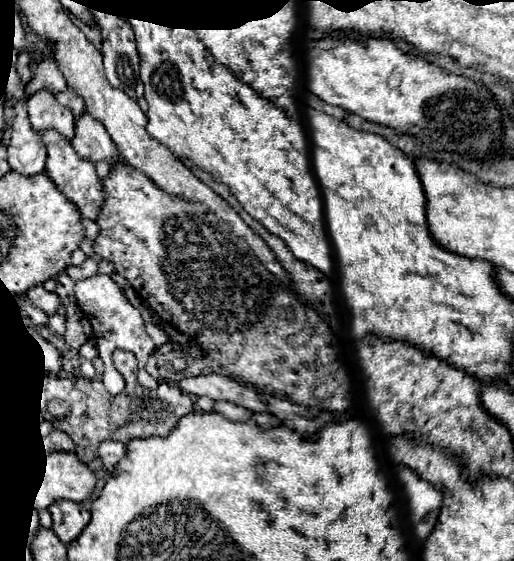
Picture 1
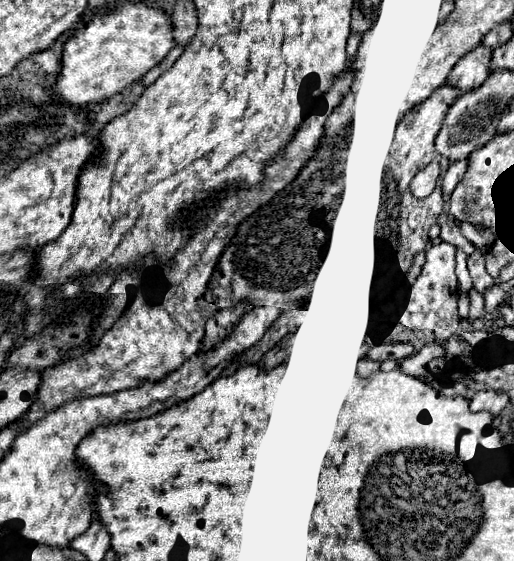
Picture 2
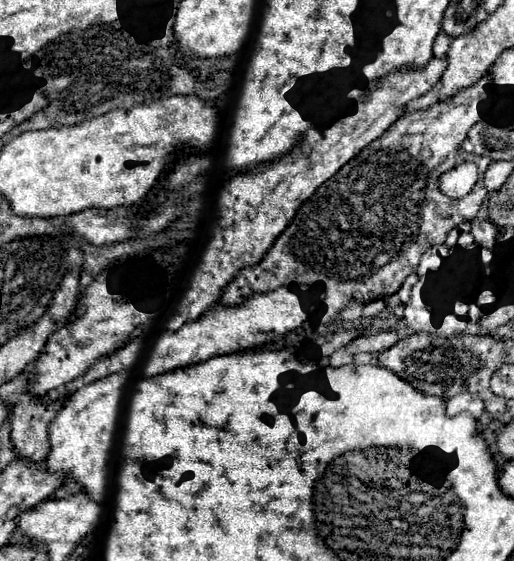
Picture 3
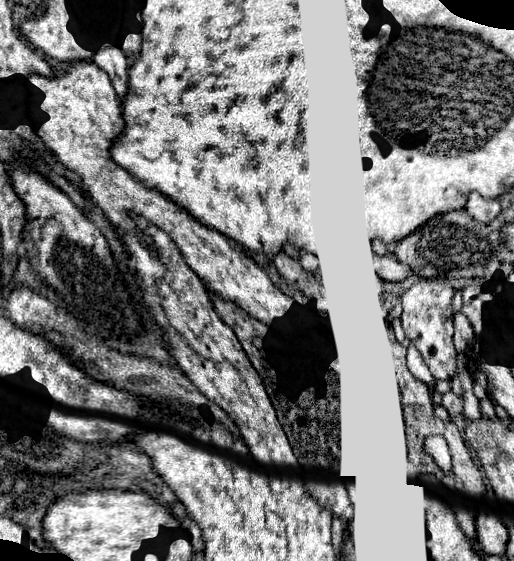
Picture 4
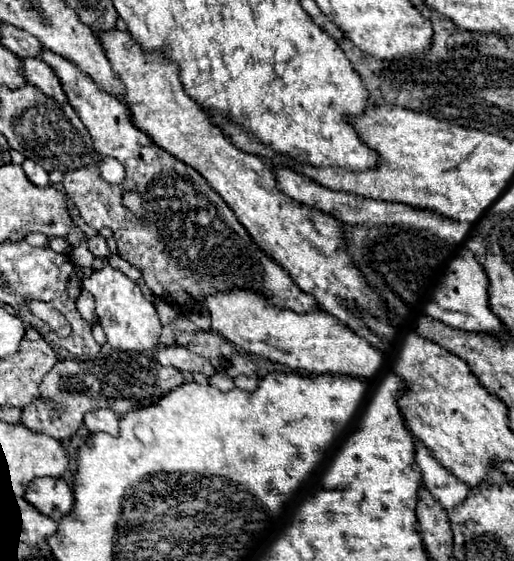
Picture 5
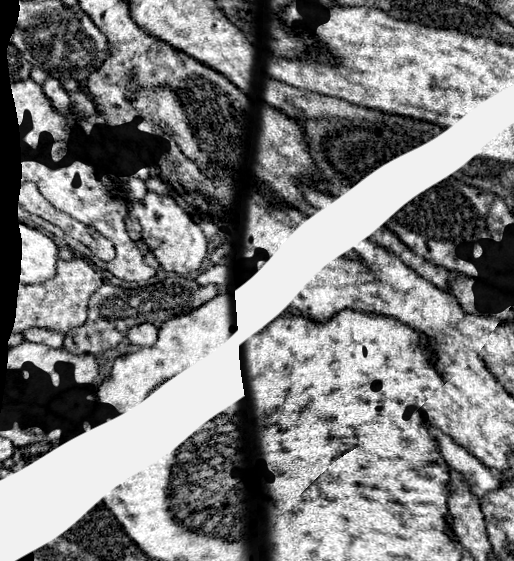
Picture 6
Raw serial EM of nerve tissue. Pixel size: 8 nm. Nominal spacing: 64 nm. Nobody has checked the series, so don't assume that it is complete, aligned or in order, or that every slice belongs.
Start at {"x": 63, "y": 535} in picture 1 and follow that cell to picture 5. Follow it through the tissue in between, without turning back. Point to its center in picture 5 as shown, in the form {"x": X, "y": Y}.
{"x": 53, "y": 497}

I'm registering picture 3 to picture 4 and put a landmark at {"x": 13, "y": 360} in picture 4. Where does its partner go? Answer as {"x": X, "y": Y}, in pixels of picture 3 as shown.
{"x": 112, "y": 180}

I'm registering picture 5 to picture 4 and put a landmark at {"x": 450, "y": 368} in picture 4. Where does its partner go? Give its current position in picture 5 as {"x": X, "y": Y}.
{"x": 95, "y": 276}

